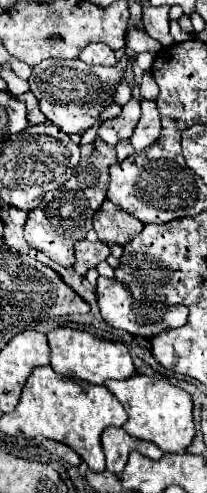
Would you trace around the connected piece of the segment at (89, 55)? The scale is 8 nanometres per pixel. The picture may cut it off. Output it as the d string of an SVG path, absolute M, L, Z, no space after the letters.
M90 43L88 47L84 47L80 53L80 61L88 65L104 65L104 67L114 67L118 63L114 51L104 43Z

